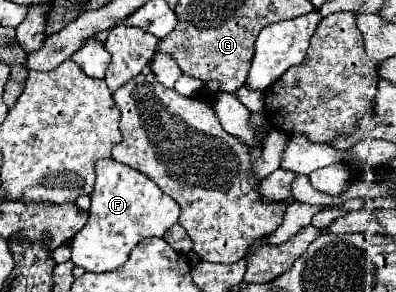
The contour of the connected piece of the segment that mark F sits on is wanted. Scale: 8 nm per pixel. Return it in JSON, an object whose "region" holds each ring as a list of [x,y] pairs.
{"region":[[[115,160],[97,162],[97,180],[91,194],[91,212],[85,228],[73,238],[71,260],[87,272],[109,272],[127,262],[129,250],[143,238],[161,238],[179,222],[179,204],[161,192],[145,174]]]}

